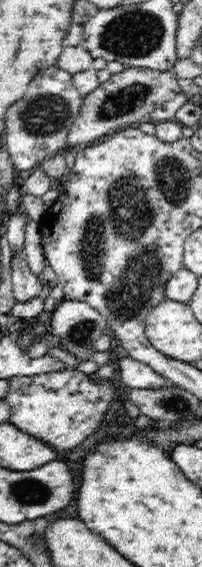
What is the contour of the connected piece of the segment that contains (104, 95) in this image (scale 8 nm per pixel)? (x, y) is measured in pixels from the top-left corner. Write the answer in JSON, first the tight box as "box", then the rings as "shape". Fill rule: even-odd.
{"box":[67,68,181,149],"shape":[[[126,68],[112,74],[110,79],[100,84],[92,93],[83,98],[80,114],[69,129],[67,148],[79,149],[104,139],[111,133],[150,120],[154,109],[158,109],[174,99],[181,87],[177,76],[169,71],[154,71],[146,68]]]}

